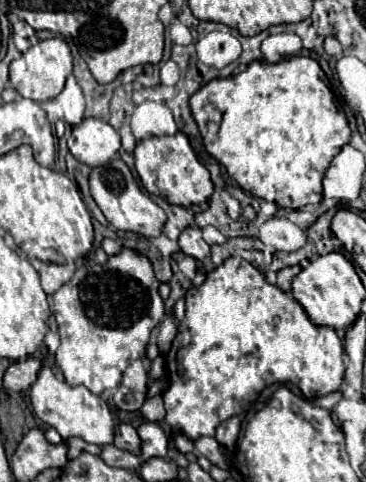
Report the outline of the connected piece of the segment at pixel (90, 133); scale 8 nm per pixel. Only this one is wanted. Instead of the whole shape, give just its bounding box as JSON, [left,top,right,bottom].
[67,117,121,167]

